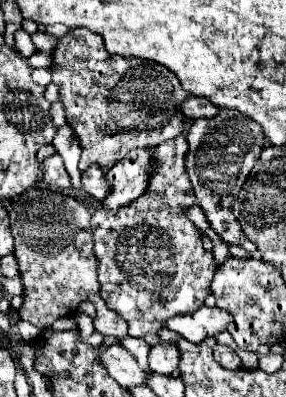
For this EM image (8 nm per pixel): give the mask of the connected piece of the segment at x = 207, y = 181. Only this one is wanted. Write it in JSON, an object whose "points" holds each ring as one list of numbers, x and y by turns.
{"points":[[219,108,217,116,213,118,199,118,191,122,187,142,189,150,185,154,185,166,191,180,191,190,197,198,197,206,205,212,209,226,219,234,219,238,229,246,237,246,243,236,239,222,241,204,237,194,267,142,265,134,261,126,249,116,237,110]]}

